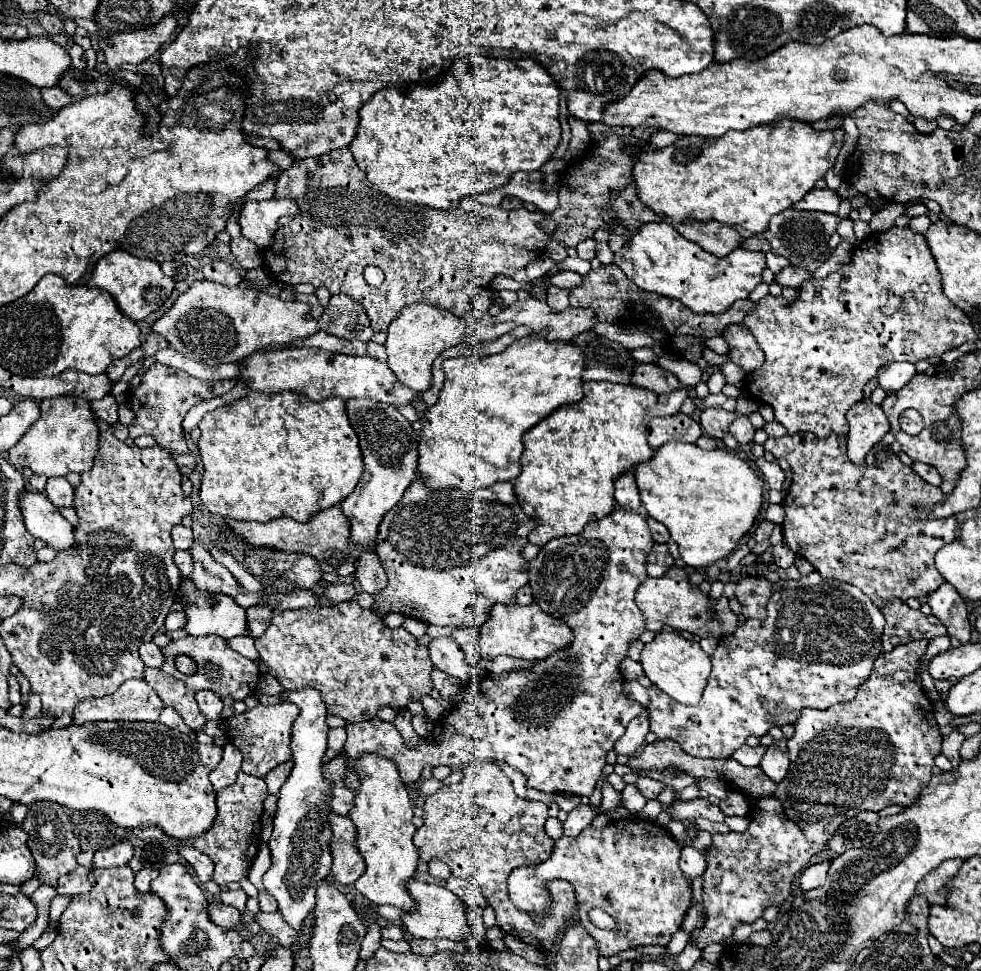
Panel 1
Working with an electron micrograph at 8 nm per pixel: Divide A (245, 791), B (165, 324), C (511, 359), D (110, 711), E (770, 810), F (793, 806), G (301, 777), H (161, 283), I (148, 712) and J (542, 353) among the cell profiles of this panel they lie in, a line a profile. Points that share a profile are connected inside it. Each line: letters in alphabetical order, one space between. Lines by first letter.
A
B
C J
D I
E
F
G
H

